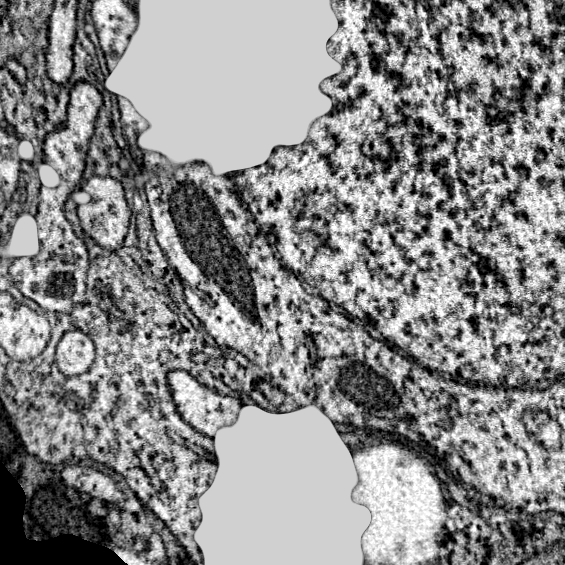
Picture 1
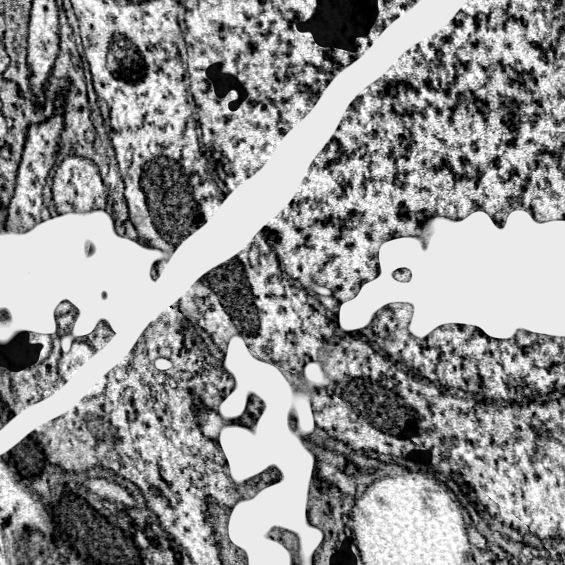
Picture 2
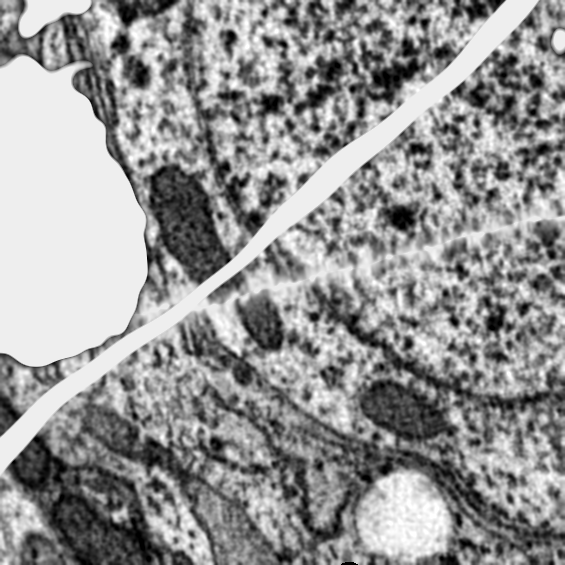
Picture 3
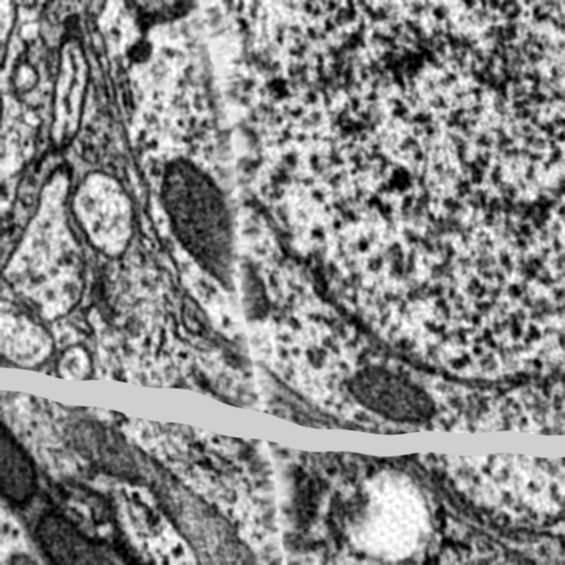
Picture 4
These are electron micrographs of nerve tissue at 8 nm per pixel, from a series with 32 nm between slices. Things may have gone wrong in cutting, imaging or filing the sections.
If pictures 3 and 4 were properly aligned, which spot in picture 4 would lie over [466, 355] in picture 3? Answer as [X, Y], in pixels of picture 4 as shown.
[453, 340]

